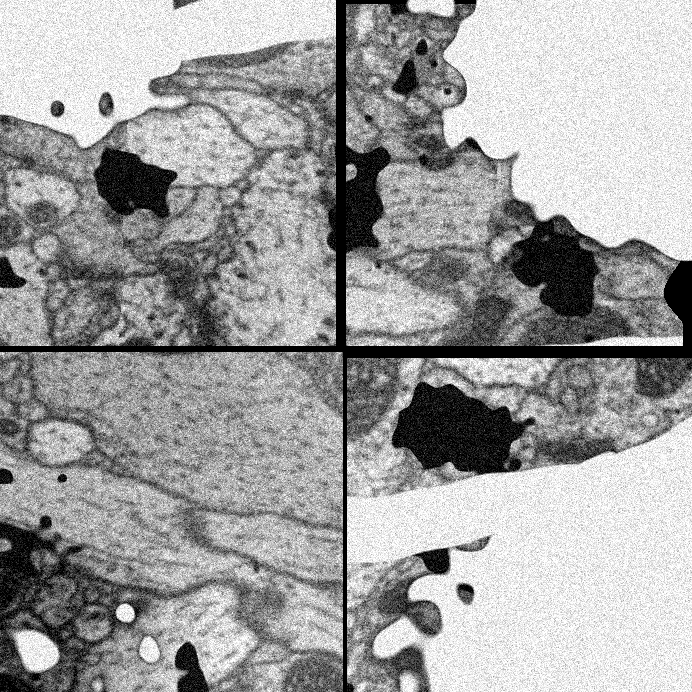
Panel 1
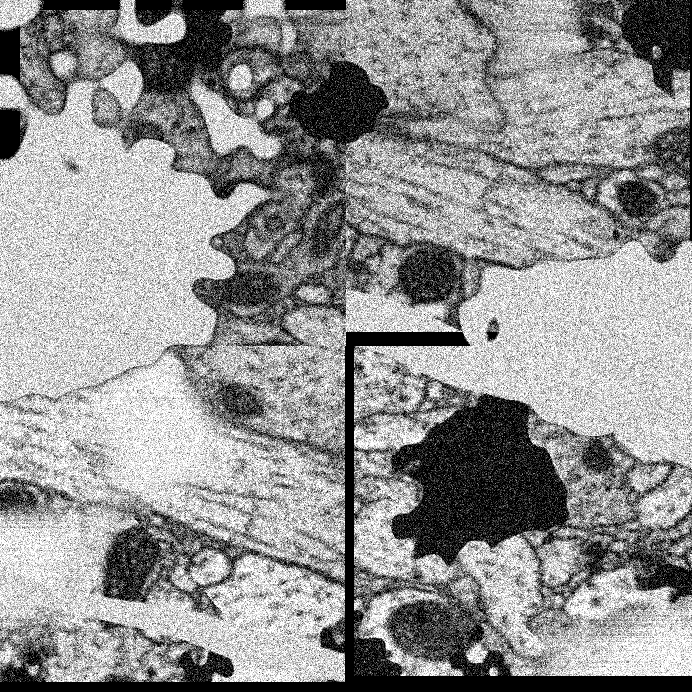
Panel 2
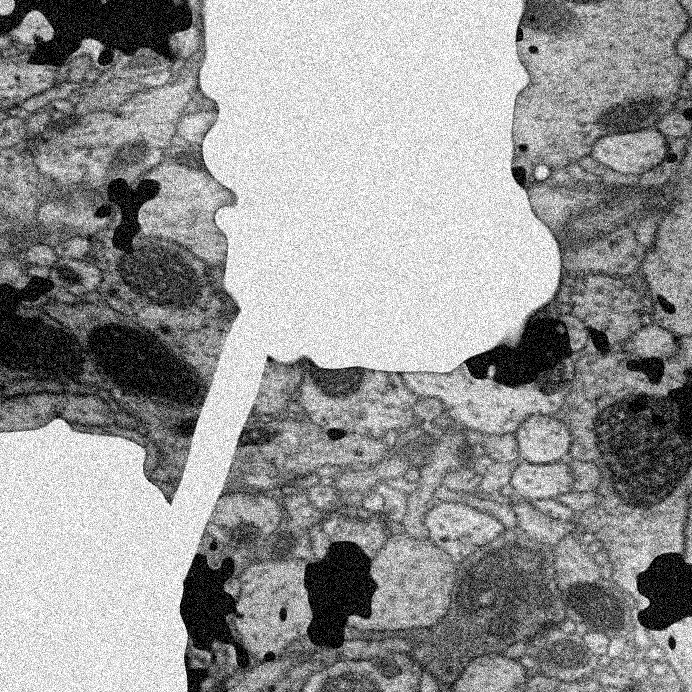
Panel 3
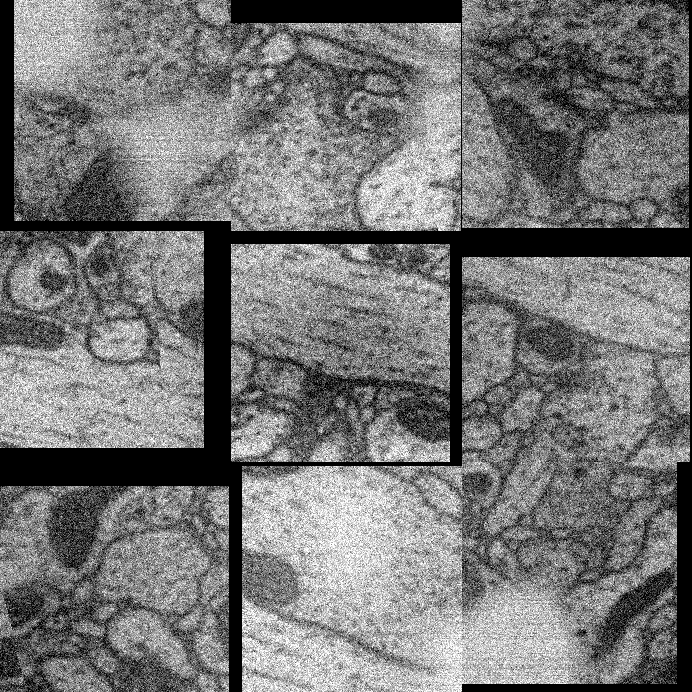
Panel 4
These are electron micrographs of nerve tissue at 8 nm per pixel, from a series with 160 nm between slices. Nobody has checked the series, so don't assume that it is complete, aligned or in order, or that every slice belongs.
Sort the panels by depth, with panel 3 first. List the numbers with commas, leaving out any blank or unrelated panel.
3, 1, 2, 4

